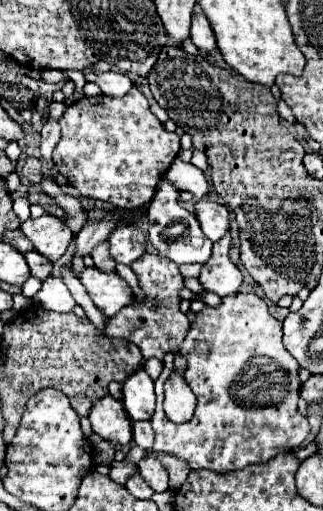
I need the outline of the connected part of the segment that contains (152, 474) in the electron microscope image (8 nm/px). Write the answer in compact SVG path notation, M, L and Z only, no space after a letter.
M143 457L139 463L137 463L137 469L139 469L139 473L141 473L141 477L145 479L145 483L153 489L153 491L157 491L157 493L161 493L161 491L167 491L167 471L165 471L165 467L163 467L163 463L161 461L157 461L155 457Z

